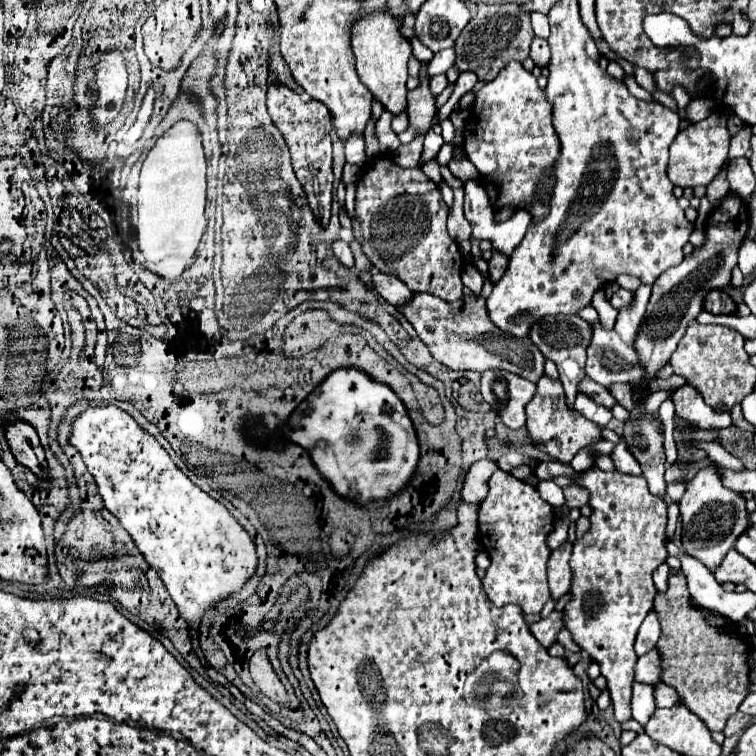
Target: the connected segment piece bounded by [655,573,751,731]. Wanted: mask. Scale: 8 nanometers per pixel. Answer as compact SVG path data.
M683 573L671 575L667 579L667 591L657 593L655 597L655 613L661 623L661 637L657 641L657 651L661 653L661 681L669 687L673 687L679 695L679 701L695 713L707 727L709 731L723 731L727 719L737 713L741 701L747 697L747 685L749 685L749 663L747 657L751 653L747 637L739 635L737 631L729 631L725 635L719 635L715 627L707 625L705 617L701 611L693 609L689 605L689 591L685 585Z

